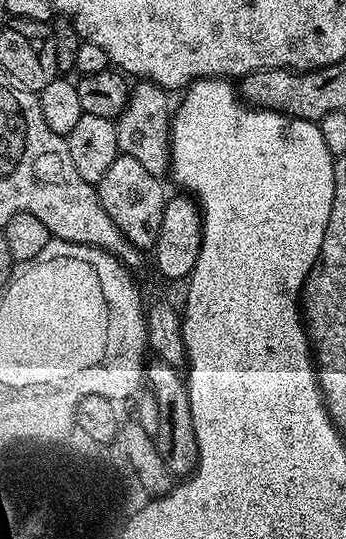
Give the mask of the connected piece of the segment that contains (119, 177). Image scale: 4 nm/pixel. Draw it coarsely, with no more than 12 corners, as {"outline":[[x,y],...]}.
{"outline":[[113,159],[97,188],[105,215],[140,251],[169,200],[137,159]]}

